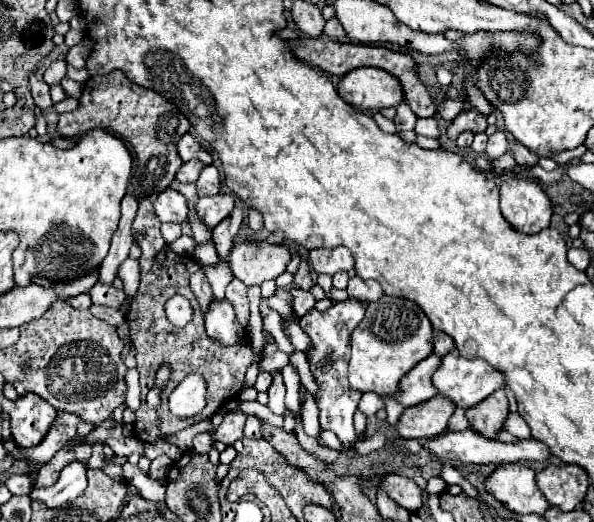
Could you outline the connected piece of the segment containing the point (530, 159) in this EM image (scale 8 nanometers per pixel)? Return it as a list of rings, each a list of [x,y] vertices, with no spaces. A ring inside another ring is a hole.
[[[512,143],[512,155],[514,155],[514,159],[516,159],[518,165],[536,165],[538,163],[538,155],[534,155],[532,151],[528,151],[520,143]]]

